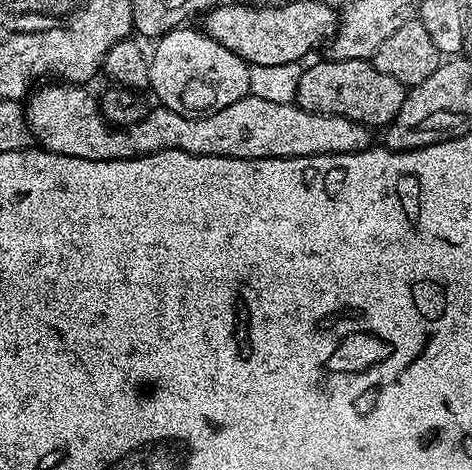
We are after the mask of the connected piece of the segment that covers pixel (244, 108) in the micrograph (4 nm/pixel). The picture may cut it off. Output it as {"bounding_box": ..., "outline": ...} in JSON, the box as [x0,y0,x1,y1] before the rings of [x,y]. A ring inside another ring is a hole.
{"bounding_box":[25,85,371,161],"outline":[[[41,85],[36,88],[28,96],[27,106],[25,107],[25,119],[29,122],[29,130],[33,132],[36,142],[40,144],[44,150],[54,151],[55,153],[63,153],[71,157],[83,157],[84,159],[94,159],[95,161],[103,161],[104,159],[137,159],[141,155],[152,155],[154,151],[182,151],[183,153],[191,153],[192,155],[210,155],[211,157],[235,157],[236,159],[290,159],[291,157],[307,157],[308,155],[338,155],[339,153],[351,153],[352,151],[364,151],[370,146],[371,135],[370,128],[364,127],[361,123],[351,121],[347,117],[335,117],[334,115],[319,115],[316,111],[304,111],[302,107],[297,106],[296,102],[287,104],[276,104],[272,101],[265,101],[261,97],[248,94],[244,99],[235,101],[235,105],[227,105],[227,109],[219,109],[210,115],[202,115],[194,117],[192,115],[180,115],[171,109],[160,105],[154,106],[150,110],[149,116],[143,121],[139,121],[139,125],[127,127],[124,129],[114,129],[105,122],[101,116],[101,104],[96,94],[92,95],[85,85],[53,85],[57,87],[45,87],[49,85]]]}

